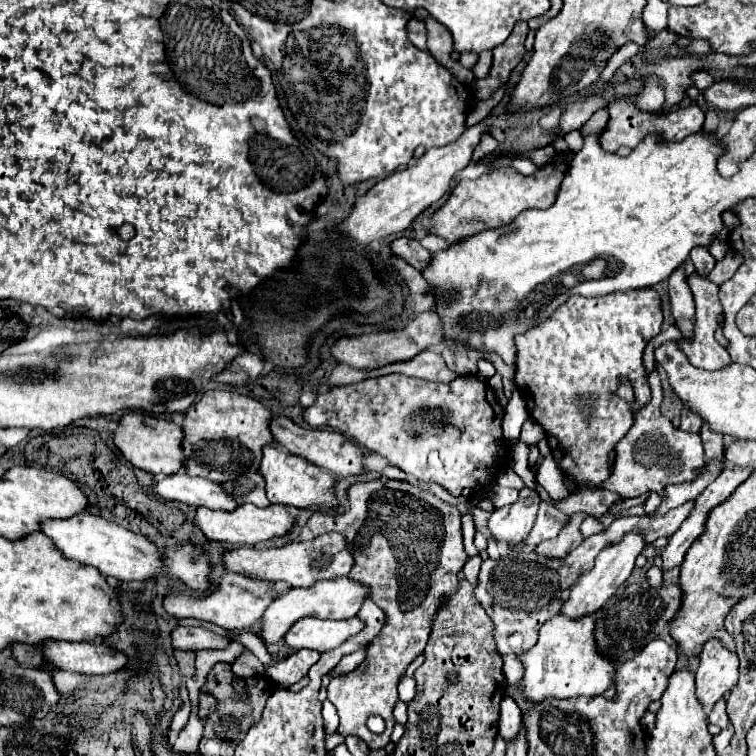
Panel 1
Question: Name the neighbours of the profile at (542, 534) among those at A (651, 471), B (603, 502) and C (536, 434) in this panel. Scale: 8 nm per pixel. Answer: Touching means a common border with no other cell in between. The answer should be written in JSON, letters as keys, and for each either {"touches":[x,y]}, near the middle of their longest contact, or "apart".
{"A":"apart","B":{"touches":[561,511]},"C":"apart"}

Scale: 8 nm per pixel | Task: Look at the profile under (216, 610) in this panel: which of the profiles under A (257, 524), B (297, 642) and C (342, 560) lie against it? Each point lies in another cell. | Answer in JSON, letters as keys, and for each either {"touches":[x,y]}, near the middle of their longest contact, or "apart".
{"A":"apart","B":"apart","C":{"touches":[248,575]}}

